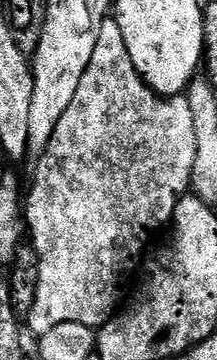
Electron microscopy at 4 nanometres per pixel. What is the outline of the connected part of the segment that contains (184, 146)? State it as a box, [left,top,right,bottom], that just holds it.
[23,18,196,337]

